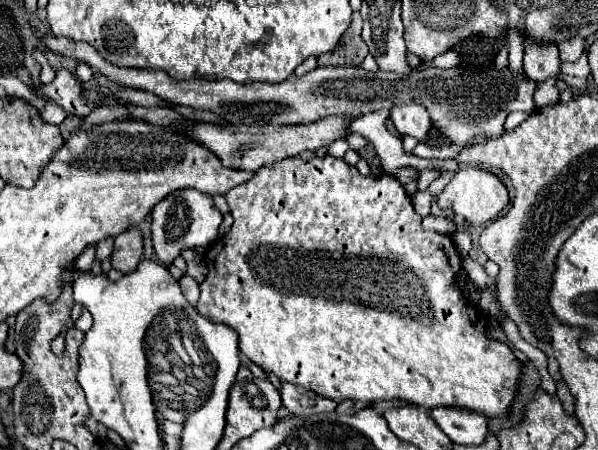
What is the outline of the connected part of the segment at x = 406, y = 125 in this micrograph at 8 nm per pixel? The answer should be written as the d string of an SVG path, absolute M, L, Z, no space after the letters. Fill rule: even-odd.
M407 103L407 105L393 105L391 119L401 135L413 135L417 141L425 141L431 121L429 113L421 103Z

